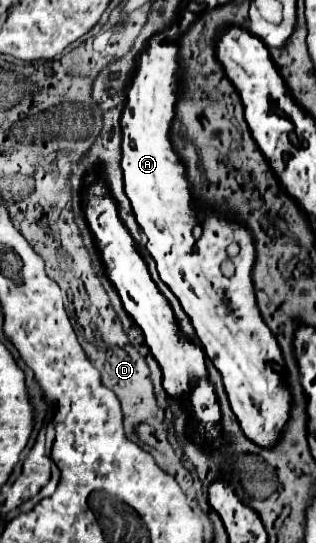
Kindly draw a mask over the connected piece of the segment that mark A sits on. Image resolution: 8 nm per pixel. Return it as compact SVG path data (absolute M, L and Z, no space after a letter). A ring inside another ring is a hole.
M173 22L163 32L153 34L147 40L147 46L143 48L143 52L135 58L135 70L129 76L131 80L127 84L127 100L125 100L123 112L121 112L121 130L123 130L121 168L123 168L123 180L125 180L125 194L133 204L133 212L135 212L139 226L143 228L143 232L149 238L145 248L157 264L159 278L179 298L183 310L189 314L189 318L195 326L197 338L199 338L207 358L215 364L215 368L223 376L223 384L225 384L225 390L229 394L231 408L233 408L245 436L251 438L253 442L257 442L259 446L267 446L267 444L271 446L277 442L279 432L283 430L285 422L289 420L291 396L289 396L289 388L287 388L283 370L271 370L271 362L283 364L283 358L281 358L281 350L279 350L273 334L271 332L267 334L269 328L261 320L259 310L255 306L255 294L253 294L253 286L251 286L251 268L253 268L253 260L255 260L253 238L245 228L237 226L235 222L229 224L229 222L213 216L211 222L207 222L201 238L195 240L193 228L197 222L197 212L195 212L193 202L191 202L193 196L189 192L187 180L177 180L177 154L169 142L167 132L169 132L175 102L177 102L175 76L177 76L177 38L179 36L181 36L179 22ZM233 242L239 242L239 254L231 260L235 264L235 276L227 278L221 274L221 264L229 258L227 246ZM225 300L231 302L233 312L225 310L225 306L223 306Z

